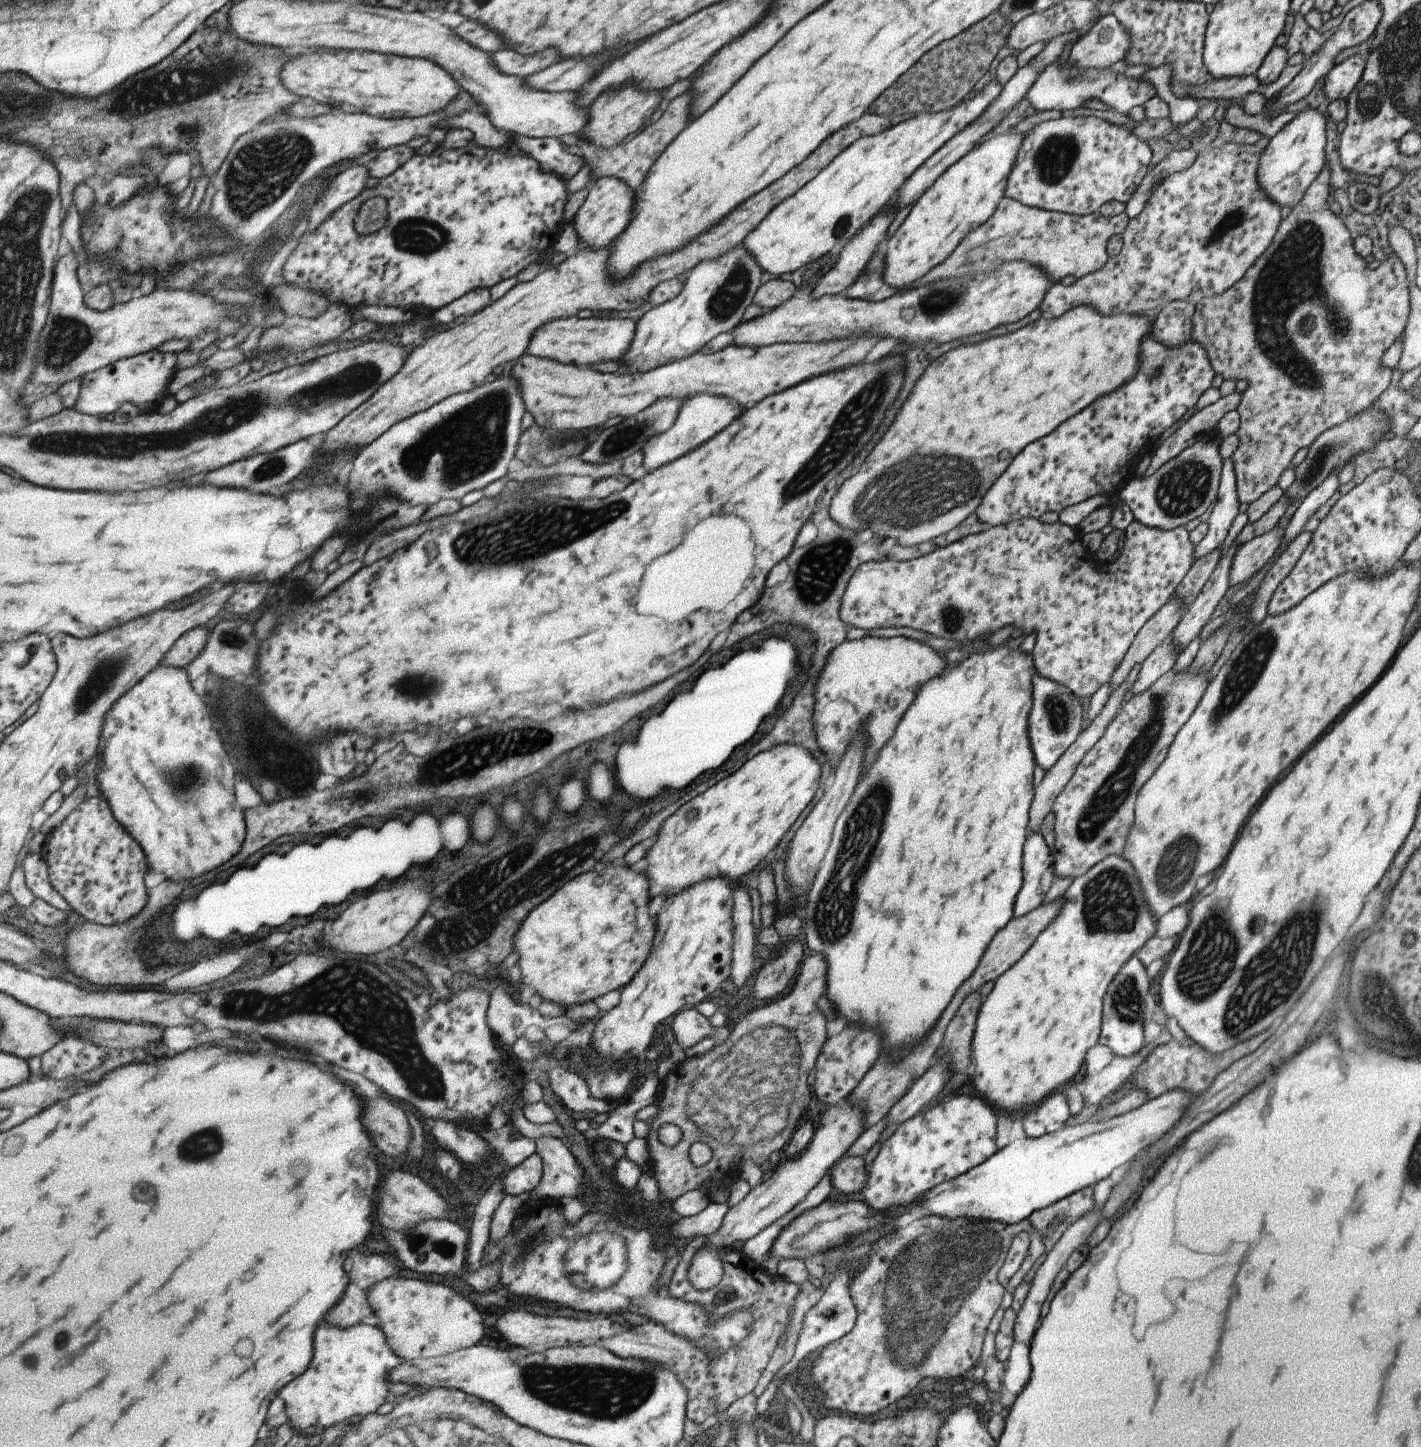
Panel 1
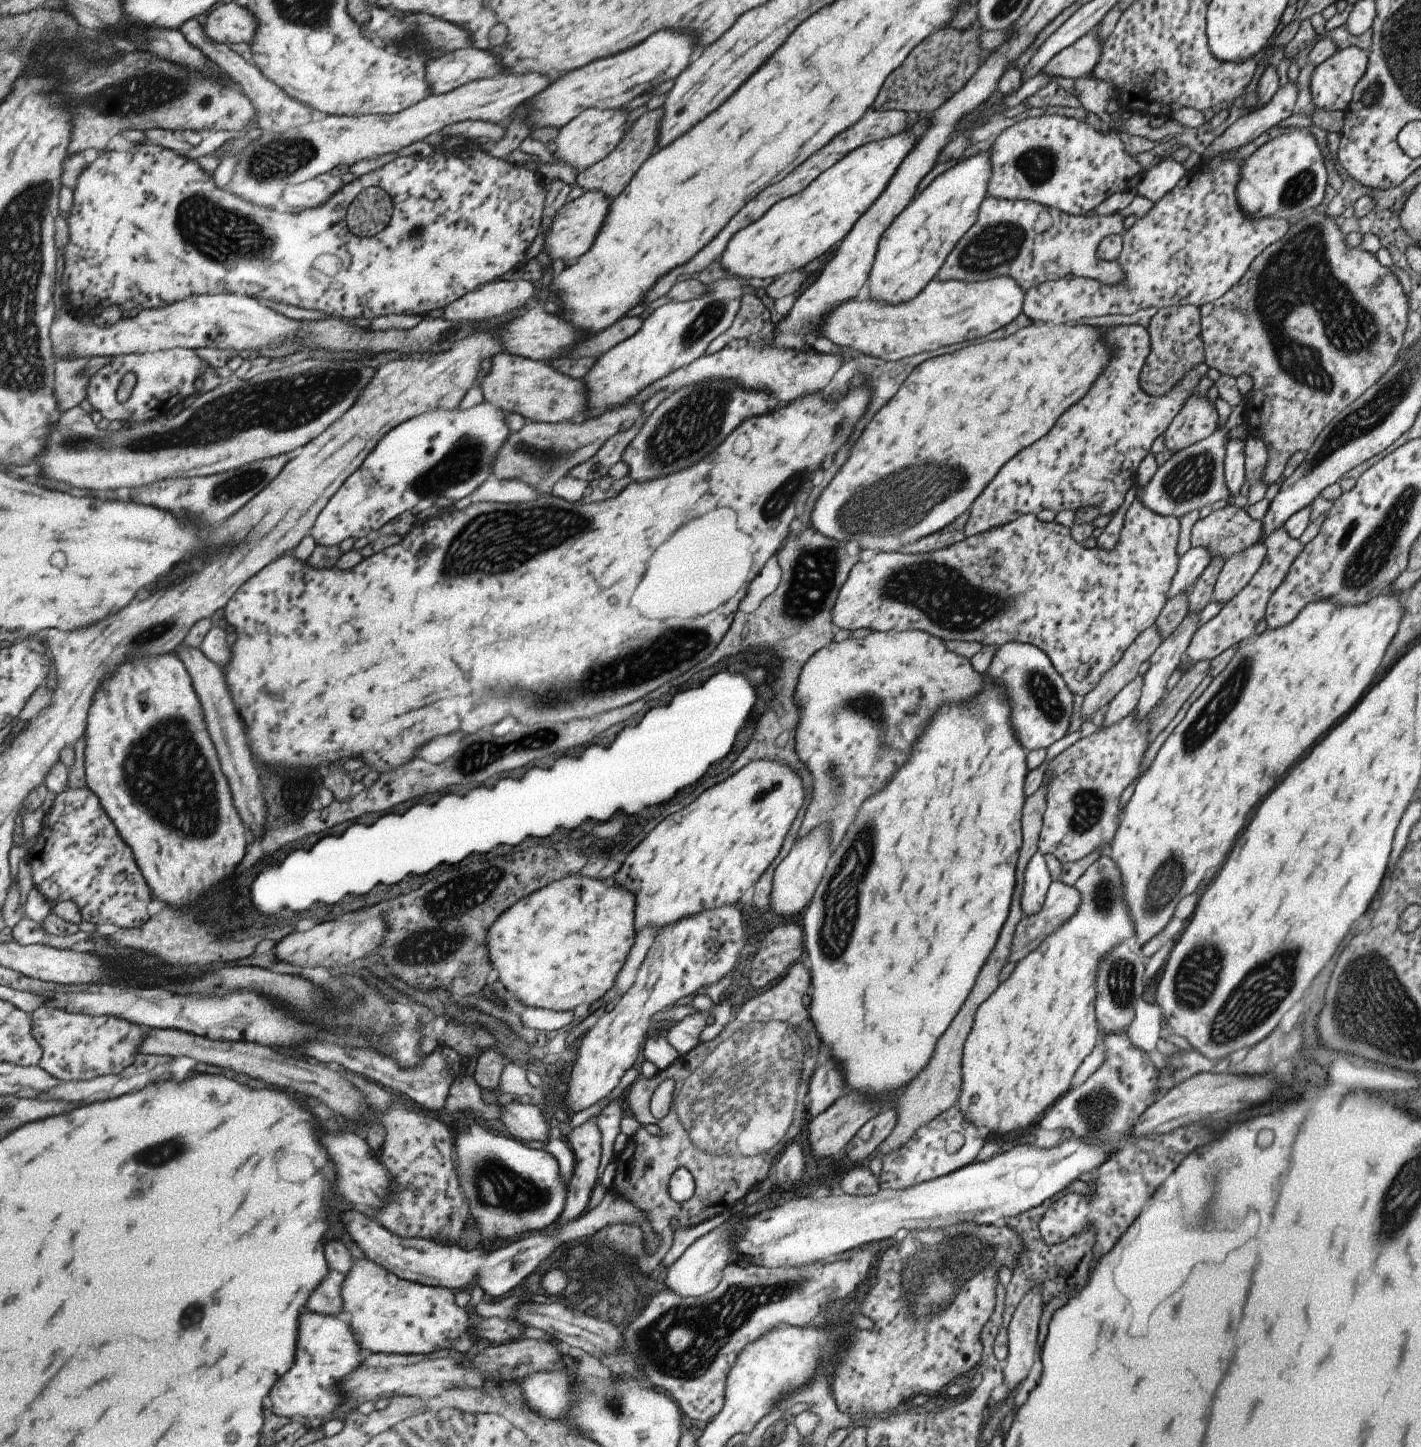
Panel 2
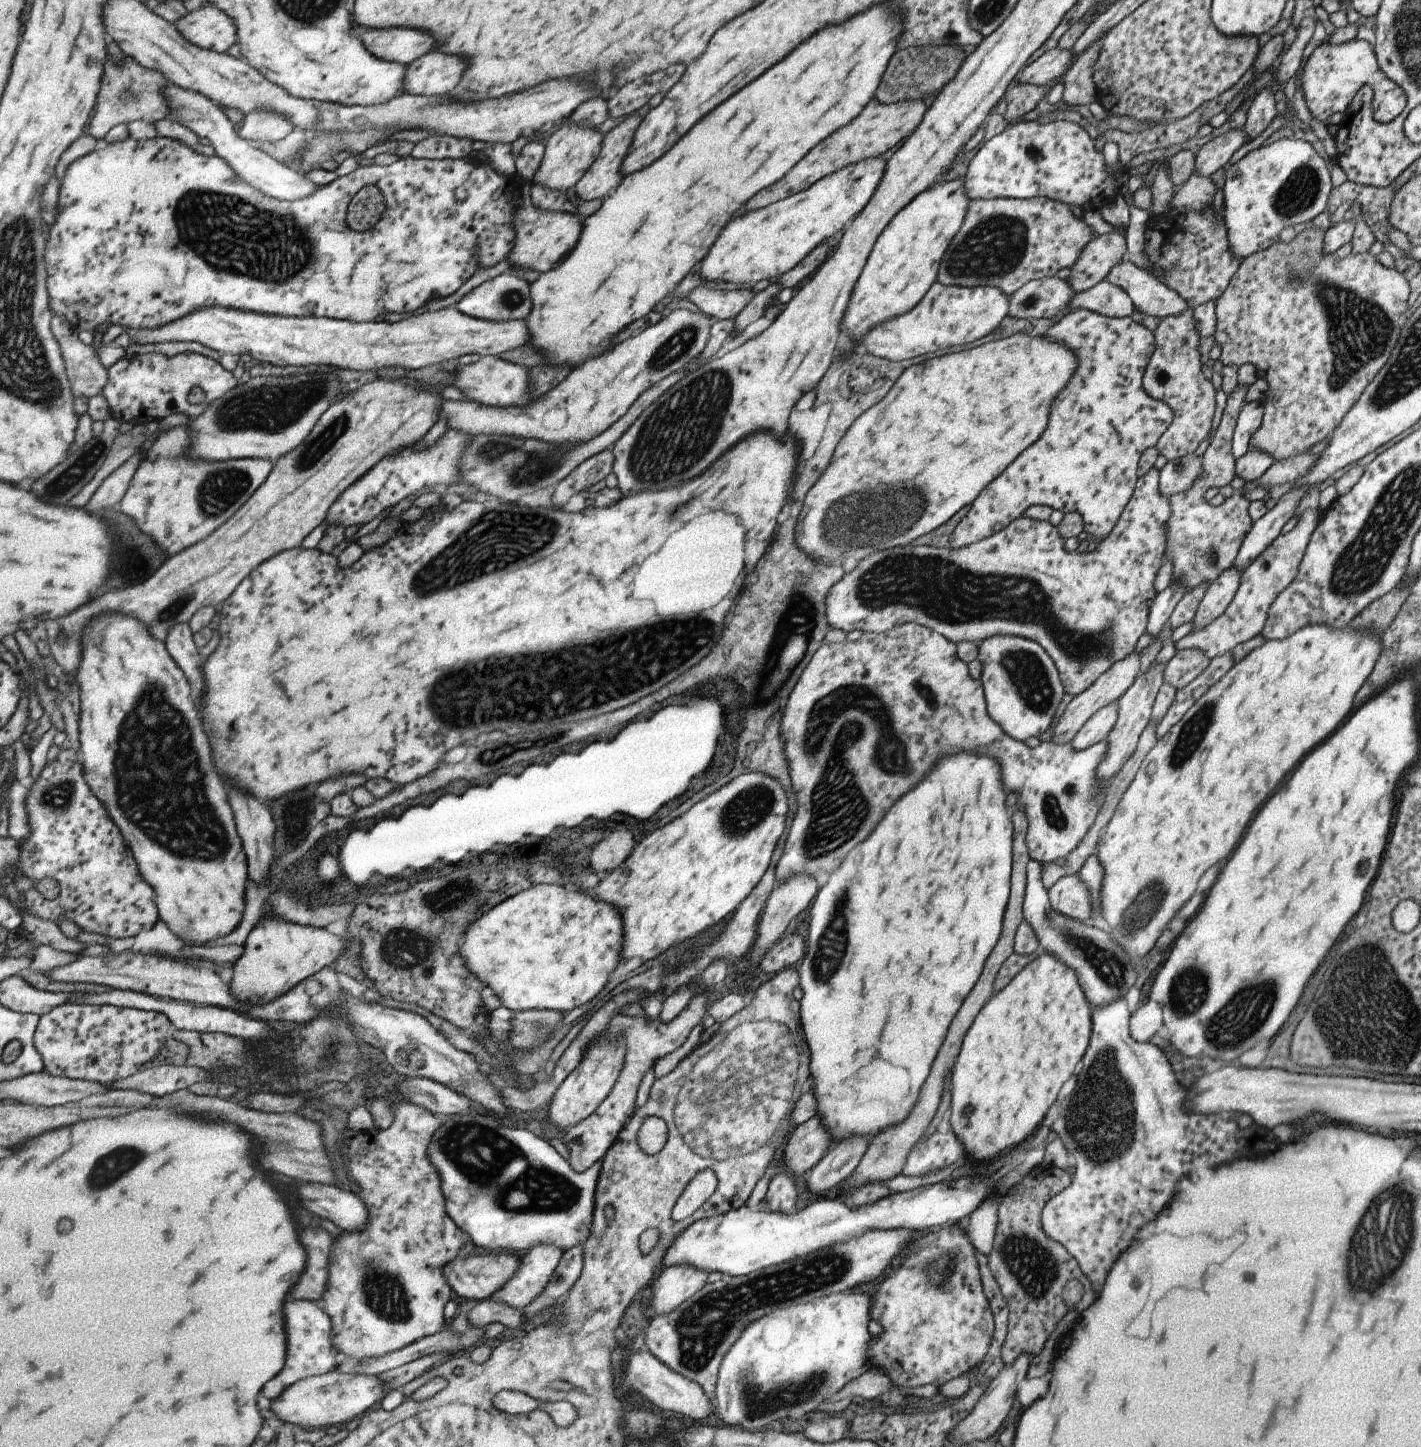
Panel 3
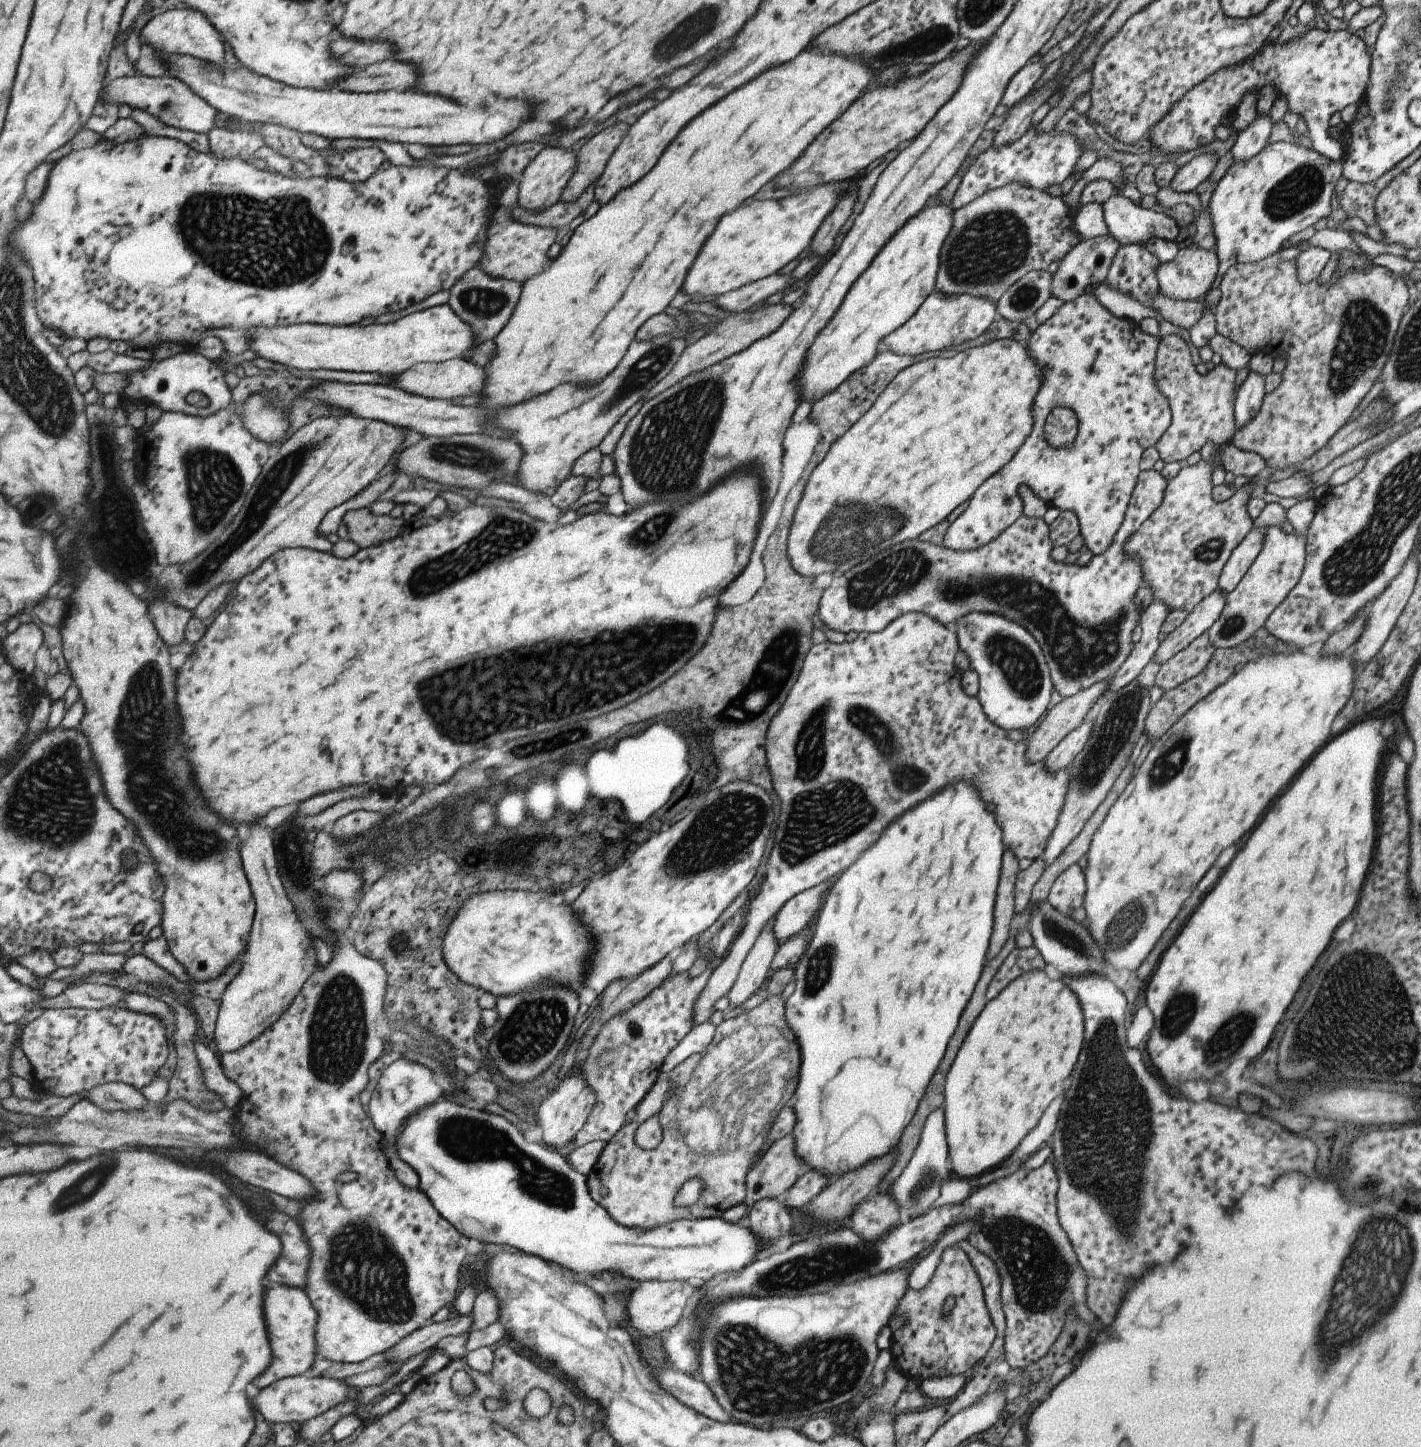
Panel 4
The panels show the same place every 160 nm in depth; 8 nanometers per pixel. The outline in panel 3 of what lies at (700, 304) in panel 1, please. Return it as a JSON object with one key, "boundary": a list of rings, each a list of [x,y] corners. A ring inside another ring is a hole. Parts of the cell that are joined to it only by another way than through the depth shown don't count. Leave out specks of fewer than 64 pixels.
{"boundary":[[[676,309],[657,324],[613,346],[607,354],[585,360],[579,368],[571,370],[565,380],[526,405],[492,407],[475,401],[443,399],[439,418],[445,420],[445,430],[455,429],[471,436],[501,435],[533,439],[553,447],[585,443],[621,418],[648,386],[697,357],[707,342],[709,328],[714,322],[705,313]]]}

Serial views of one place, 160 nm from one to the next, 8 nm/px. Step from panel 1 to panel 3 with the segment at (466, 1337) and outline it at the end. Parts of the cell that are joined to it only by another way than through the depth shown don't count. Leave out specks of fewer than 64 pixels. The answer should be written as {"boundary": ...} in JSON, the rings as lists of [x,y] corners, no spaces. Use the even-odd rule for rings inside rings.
{"boundary":[[[313,1102],[299,1114],[321,1124],[325,1146],[337,1168],[339,1187],[357,1194],[368,1210],[366,1225],[360,1231],[343,1231],[335,1238],[336,1245],[330,1252],[328,1285],[319,1303],[333,1321],[334,1344],[354,1359],[379,1358],[437,1334],[443,1328],[443,1306],[451,1296],[444,1266],[468,1239],[447,1216],[439,1173],[428,1157],[429,1143],[442,1117],[410,1102],[396,1103],[394,1123],[388,1129],[375,1127],[357,1132],[349,1126],[349,1110],[345,1112],[339,1106]]]}

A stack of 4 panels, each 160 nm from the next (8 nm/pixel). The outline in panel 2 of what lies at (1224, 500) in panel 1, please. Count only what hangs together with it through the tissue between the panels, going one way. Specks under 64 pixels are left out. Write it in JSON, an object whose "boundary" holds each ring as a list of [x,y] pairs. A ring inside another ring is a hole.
{"boundary":[[[1233,437],[1224,444],[1224,479],[1232,498],[1227,505],[1233,503],[1233,498],[1238,495],[1244,481],[1244,442],[1243,437]],[[1195,547],[1188,549],[1181,558],[1178,558],[1178,565],[1167,589],[1166,601],[1178,594],[1190,592],[1197,577],[1205,570],[1211,556],[1207,549]]]}

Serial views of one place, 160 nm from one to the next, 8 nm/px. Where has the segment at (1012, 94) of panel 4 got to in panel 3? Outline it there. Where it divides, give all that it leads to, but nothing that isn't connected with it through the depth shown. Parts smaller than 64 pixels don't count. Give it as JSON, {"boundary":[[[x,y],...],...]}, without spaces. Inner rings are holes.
{"boundary":[[[1056,47],[1046,50],[1028,65],[1025,64],[1015,80],[1021,84],[1042,85],[1050,80],[1061,80],[1064,72],[1073,62],[1070,49],[1058,50]]]}

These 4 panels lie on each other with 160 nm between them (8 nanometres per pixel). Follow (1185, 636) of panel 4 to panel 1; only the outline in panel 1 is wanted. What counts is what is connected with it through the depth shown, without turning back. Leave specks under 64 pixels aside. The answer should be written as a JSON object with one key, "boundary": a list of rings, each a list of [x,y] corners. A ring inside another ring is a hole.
{"boundary":[[[1287,521],[1285,526],[1275,526],[1271,528],[1269,532],[1265,532],[1251,540],[1243,543],[1237,552],[1233,554],[1233,560],[1231,566],[1229,566],[1229,586],[1237,586],[1237,584],[1243,584],[1245,580],[1249,580],[1263,565],[1272,558],[1273,554],[1279,550],[1281,546],[1281,540],[1283,540],[1283,534],[1285,534],[1285,528],[1287,528]]]}

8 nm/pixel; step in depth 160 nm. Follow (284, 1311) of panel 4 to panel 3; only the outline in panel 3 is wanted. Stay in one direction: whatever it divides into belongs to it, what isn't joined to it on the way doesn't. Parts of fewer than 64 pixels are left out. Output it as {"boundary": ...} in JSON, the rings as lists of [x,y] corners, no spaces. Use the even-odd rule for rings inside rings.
{"boundary":[[[289,1298],[289,1302],[285,1302],[285,1320],[291,1324],[291,1326],[287,1324],[289,1350],[286,1363],[284,1369],[267,1382],[262,1392],[271,1401],[281,1396],[287,1387],[300,1380],[336,1370],[338,1354],[341,1353],[332,1340],[333,1321],[319,1302]]]}

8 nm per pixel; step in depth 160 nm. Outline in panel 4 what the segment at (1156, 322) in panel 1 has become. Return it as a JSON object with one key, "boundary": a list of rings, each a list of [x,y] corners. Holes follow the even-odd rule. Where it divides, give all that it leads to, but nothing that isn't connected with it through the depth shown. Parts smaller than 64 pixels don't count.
{"boundary":[[[1167,334],[1158,340],[1153,364],[1155,386],[1167,400],[1170,410],[1170,424],[1155,444],[1159,459],[1163,463],[1176,461],[1182,464],[1191,453],[1199,451],[1209,440],[1214,448],[1219,448],[1219,458],[1225,471],[1235,477],[1253,478],[1263,470],[1264,462],[1253,452],[1241,451],[1231,444],[1231,436],[1236,432],[1233,422],[1234,392],[1236,372],[1222,363],[1205,374],[1199,375],[1191,361],[1186,342],[1177,334]]]}

